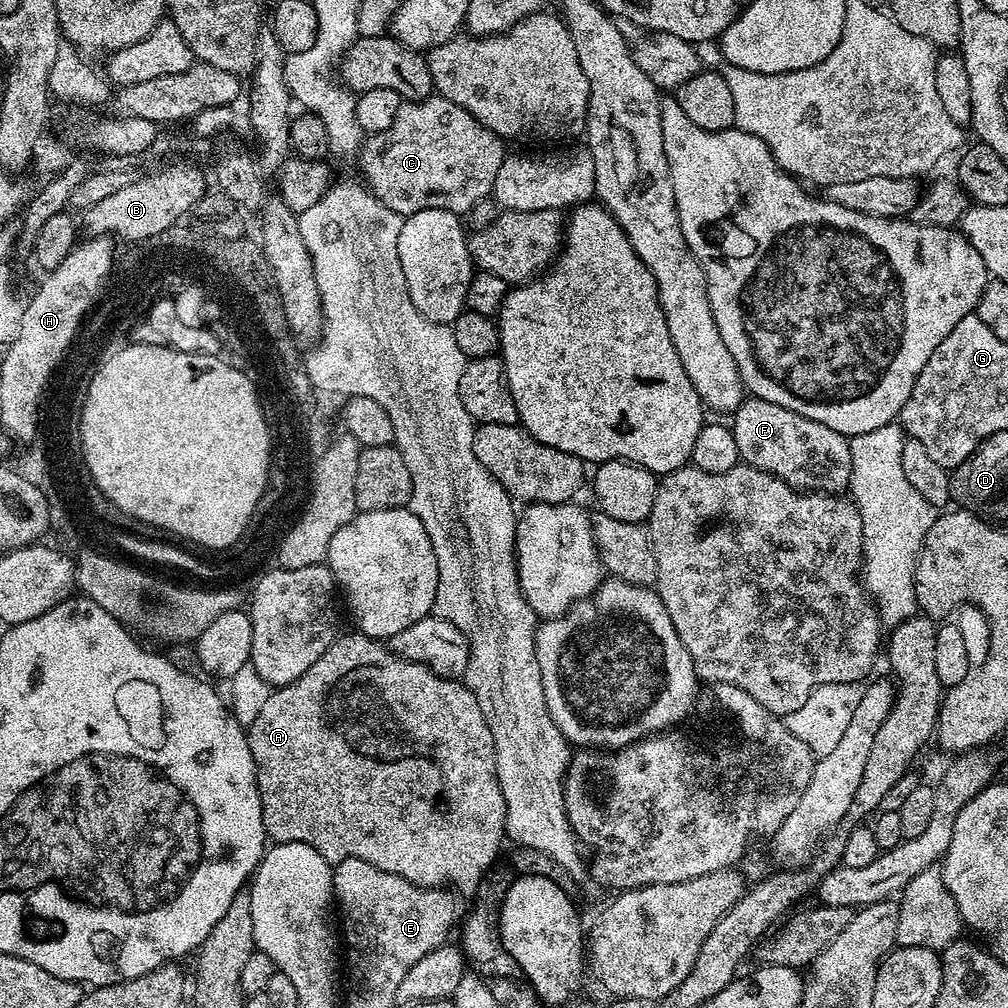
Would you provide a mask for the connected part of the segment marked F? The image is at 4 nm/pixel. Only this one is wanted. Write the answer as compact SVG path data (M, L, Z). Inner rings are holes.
M759 398L745 399L731 417L730 427L734 442L738 442L741 461L751 468L777 476L790 487L809 494L844 494L849 491L852 480L851 446L849 437L843 436L841 432L830 430L822 426L822 422L814 422L794 410L786 410L774 402Z

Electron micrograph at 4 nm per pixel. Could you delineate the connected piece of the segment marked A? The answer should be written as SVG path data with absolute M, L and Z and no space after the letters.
M363 634L355 635L341 635L333 640L326 654L322 654L322 658L318 658L318 662L314 662L314 666L310 666L302 678L287 684L285 688L275 689L266 699L258 718L246 728L250 754L256 767L256 789L260 795L262 822L267 839L276 844L310 846L330 866L341 864L343 860L370 862L378 870L406 878L421 888L440 888L447 885L444 884L447 880L452 880L451 887L457 893L460 891L468 898L475 897L476 888L489 869L497 863L500 843L506 840L506 806L496 777L494 738L482 714L482 706L478 706L478 698L474 698L467 684L459 679L440 677L425 664L401 659L379 639Z

